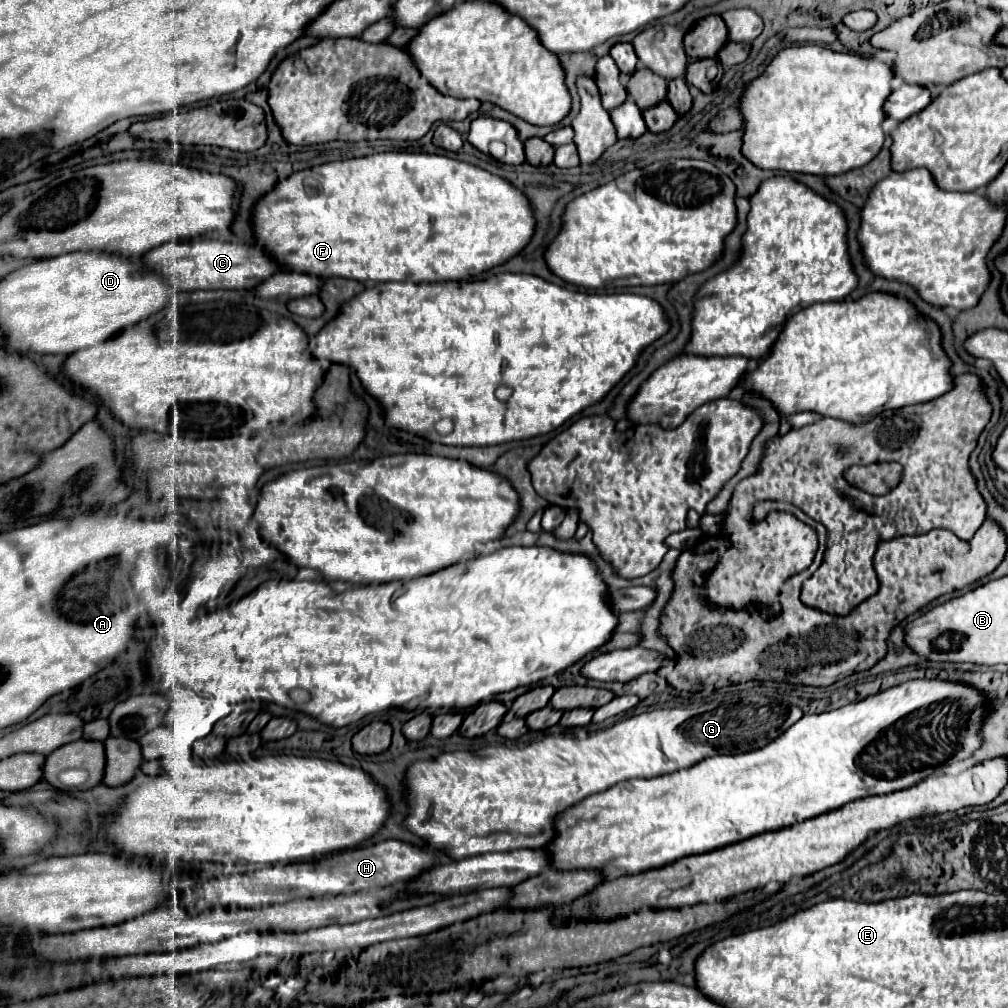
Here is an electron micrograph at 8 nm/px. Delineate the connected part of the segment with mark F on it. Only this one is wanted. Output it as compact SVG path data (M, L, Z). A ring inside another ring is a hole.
M374 153L290 175L260 199L254 207L252 223L258 243L264 245L264 249L272 249L272 253L276 253L280 261L288 261L288 265L294 263L288 271L306 271L324 279L346 277L380 283L422 283L466 279L504 265L530 243L534 235L534 209L524 191L472 163L434 153ZM414 205L416 211L420 211L416 215L428 213L428 225L422 223L424 217L416 217L416 239ZM426 227L430 229L428 237L418 235Z

